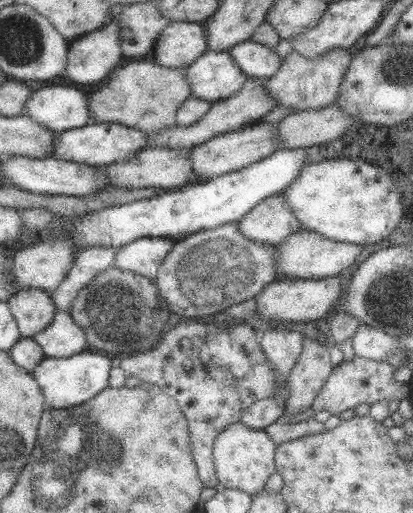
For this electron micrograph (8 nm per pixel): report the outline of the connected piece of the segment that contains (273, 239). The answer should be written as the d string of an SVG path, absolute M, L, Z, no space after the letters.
M282 192L263 198L254 208L251 208L240 220L236 222L239 231L249 240L271 245L280 244L286 240L290 233L300 231L301 224L295 218L291 208L286 204L287 200L283 197Z

